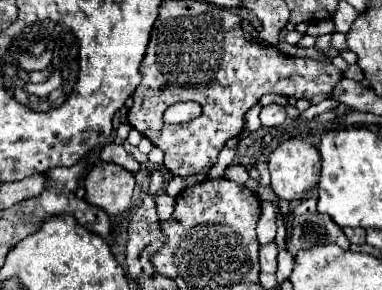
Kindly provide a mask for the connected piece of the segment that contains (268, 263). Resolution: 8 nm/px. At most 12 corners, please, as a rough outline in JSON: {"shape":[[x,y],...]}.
{"shape":[[270,242],[260,248],[260,272],[276,272],[278,246]]}

